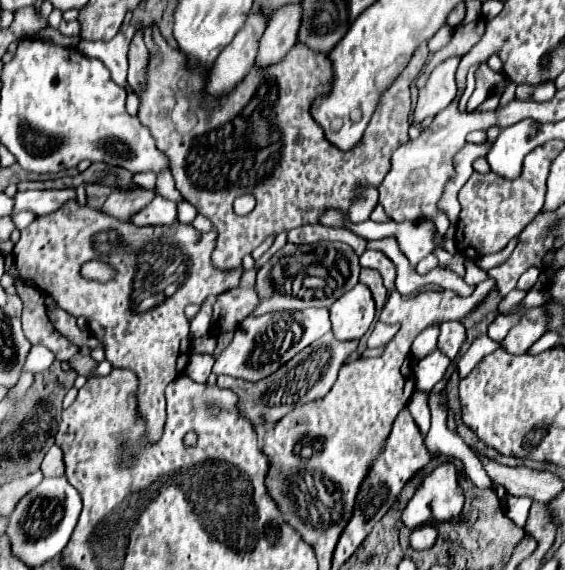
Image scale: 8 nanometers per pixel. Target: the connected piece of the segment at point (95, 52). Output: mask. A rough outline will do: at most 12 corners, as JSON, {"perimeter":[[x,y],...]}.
{"perimeter":[[123,25],[110,41],[86,41],[77,50],[101,60],[126,89],[128,51],[135,28]]}

